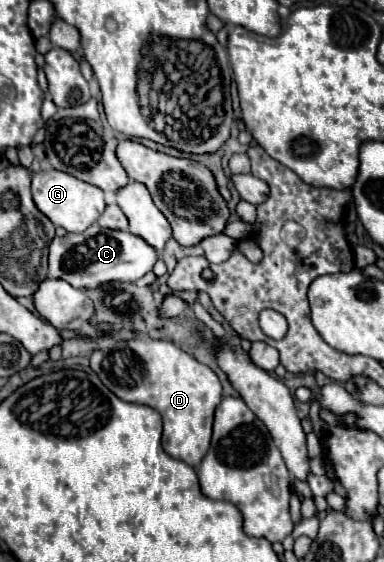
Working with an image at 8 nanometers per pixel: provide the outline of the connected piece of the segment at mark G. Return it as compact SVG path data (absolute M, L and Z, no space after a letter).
M47 170L47 172L39 172L33 174L33 182L31 182L31 192L33 192L33 200L35 206L55 224L65 228L67 232L85 232L93 222L97 222L97 218L103 214L105 210L105 198L103 198L103 190L97 186L91 186L79 178L73 178L65 172L59 170Z

